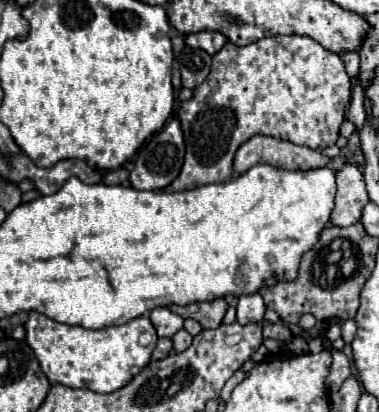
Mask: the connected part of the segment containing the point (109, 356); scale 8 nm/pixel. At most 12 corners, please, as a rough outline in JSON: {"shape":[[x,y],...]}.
{"shape":[[28,312],[52,384],[114,392],[150,362],[146,316],[86,330]]}

